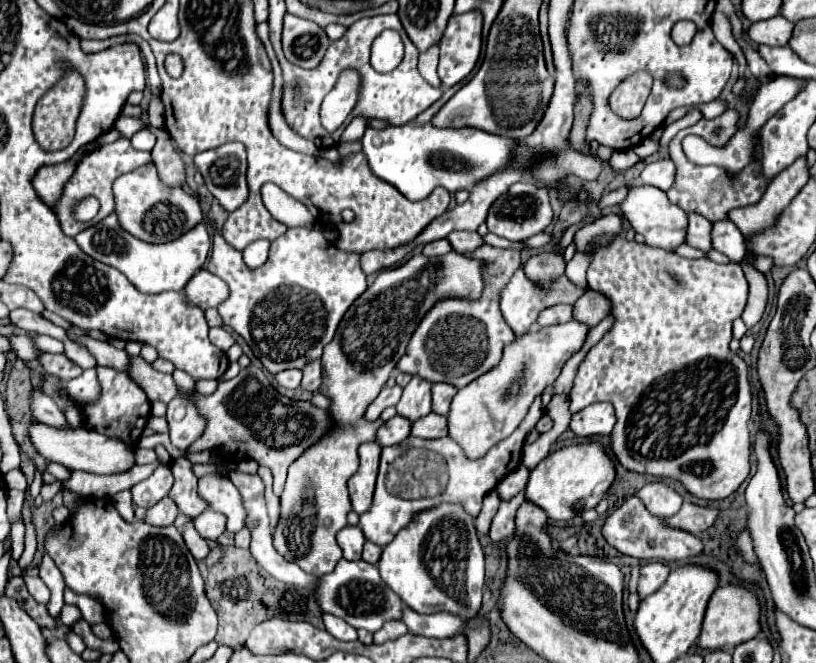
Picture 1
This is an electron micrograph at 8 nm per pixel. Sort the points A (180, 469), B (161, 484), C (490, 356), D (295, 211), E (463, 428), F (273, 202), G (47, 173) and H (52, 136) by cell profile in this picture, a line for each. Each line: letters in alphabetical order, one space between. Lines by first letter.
A
B
C
D F
E
G
H

